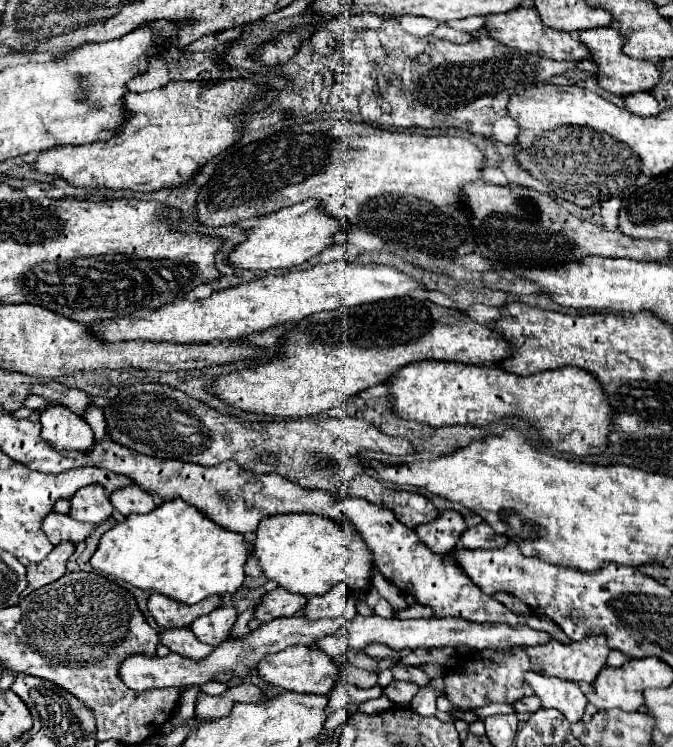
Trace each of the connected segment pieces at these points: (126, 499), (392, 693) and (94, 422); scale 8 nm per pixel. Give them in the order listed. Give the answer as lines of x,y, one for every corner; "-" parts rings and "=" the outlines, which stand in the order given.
133,484
131,488
123,488
123,492
113,492
111,494
111,504
123,514
123,516
129,516
129,514
147,514
151,510
155,510
155,502
153,502
153,496
143,492
137,484
=
393,680
383,692
385,692
385,696
391,700
391,704
393,704
395,708
409,708
409,702
411,702
413,696
417,694
417,690
419,690
419,688
415,688
413,684
=
97,406
91,408
91,412
87,414
87,424
91,426
91,430
93,430
93,434
95,434
97,440
105,440
105,438
107,438
105,416
103,416
103,412
101,412

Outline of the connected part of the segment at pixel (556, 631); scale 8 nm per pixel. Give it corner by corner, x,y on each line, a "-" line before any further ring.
533,614
527,618
527,624
535,630
547,632
552,639
559,642
565,644
571,642
561,628
545,616
541,617

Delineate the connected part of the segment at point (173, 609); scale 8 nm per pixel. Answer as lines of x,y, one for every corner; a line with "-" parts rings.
153,592
149,596
149,602
147,602
151,616
155,618
155,622
161,628
189,626
195,618
205,616
207,612
219,608
219,604
221,604
219,596
207,596
205,600
193,604
193,606
187,606
187,604
171,600
171,598
163,596
163,594
157,594
157,592

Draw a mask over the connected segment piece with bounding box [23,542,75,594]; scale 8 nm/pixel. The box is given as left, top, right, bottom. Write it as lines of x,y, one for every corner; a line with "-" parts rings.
63,542
51,550
47,560
41,564
29,564
27,566
27,590
23,594
31,594
39,590
41,586
47,586
55,580
59,580
67,572
67,560
75,552
75,546
71,542

